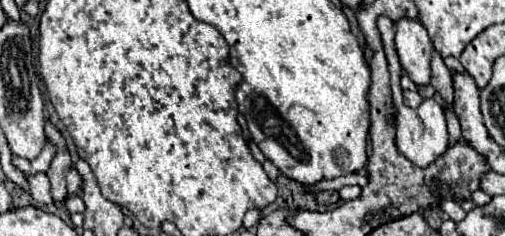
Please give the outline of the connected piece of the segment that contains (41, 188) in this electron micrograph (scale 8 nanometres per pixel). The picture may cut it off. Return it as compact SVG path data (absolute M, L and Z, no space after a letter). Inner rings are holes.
M33 175L27 177L29 185L31 185L31 197L41 203L41 205L53 205L53 197L51 197L51 189L49 189L49 179L47 175Z

